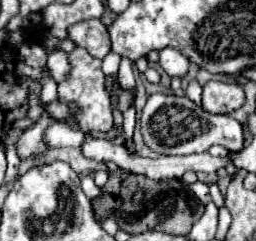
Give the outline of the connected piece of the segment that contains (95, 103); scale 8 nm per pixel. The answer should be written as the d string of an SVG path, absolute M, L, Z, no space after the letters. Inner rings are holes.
M77 47L75 51L69 53L69 63L71 63L71 75L65 83L59 85L59 103L49 103L49 115L53 115L55 119L63 119L65 115L75 115L77 123L81 127L81 131L109 131L113 125L113 111L111 111L111 101L109 101L109 93L105 91L105 75L101 71L101 59L89 55L83 47ZM73 101L81 107L79 113L73 113L71 109L67 109L67 103Z

